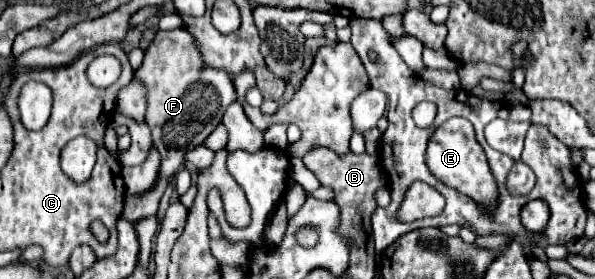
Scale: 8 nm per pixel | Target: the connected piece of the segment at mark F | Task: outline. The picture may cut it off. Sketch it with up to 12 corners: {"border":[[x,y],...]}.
{"border":[[186,28],[160,30],[136,78],[162,156],[152,192],[126,198],[132,224],[156,214],[168,176],[236,100]]}

